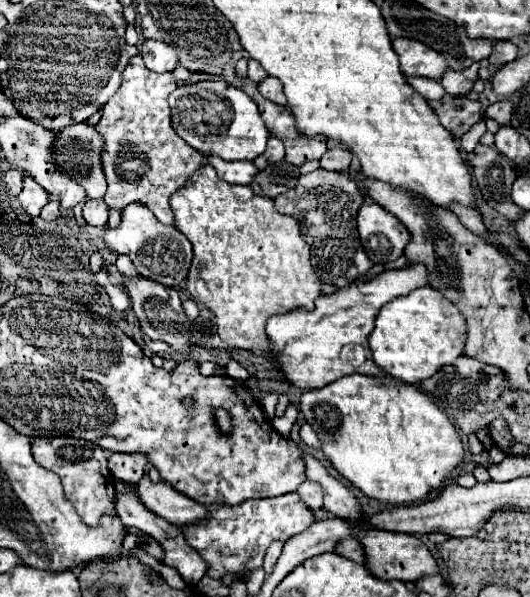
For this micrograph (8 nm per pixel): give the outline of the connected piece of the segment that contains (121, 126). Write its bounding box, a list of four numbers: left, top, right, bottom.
[97,54,257,224]

